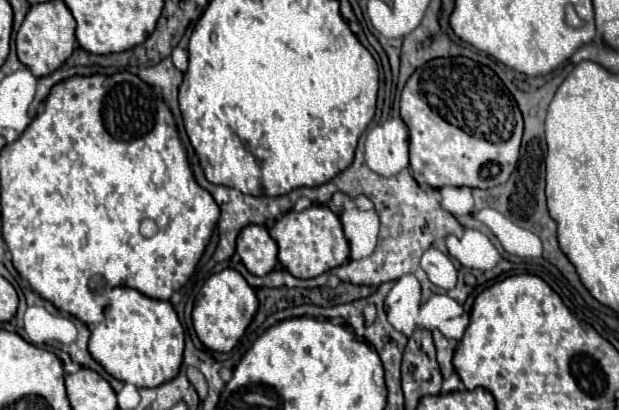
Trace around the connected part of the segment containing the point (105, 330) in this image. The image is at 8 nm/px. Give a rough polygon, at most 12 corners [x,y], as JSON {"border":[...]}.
{"border":[[115,287],[88,351],[114,379],[180,373],[170,301]]}

